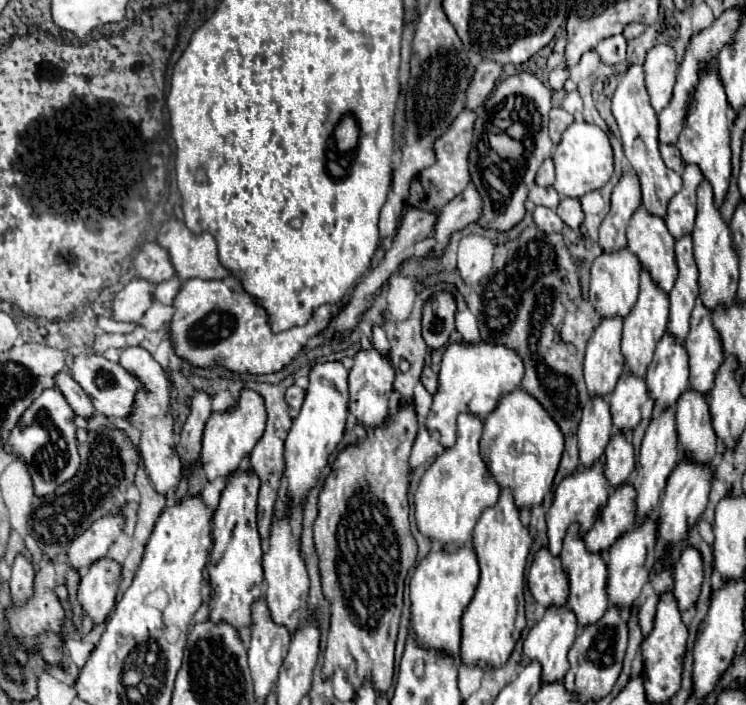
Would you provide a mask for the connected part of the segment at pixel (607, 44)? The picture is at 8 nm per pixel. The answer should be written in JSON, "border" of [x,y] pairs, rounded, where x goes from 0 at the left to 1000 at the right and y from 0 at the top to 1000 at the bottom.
{"border":[[[834,48],[818,51],[818,54],[807,57],[796,71],[810,91],[815,91],[815,94],[831,91],[839,82],[839,54]]]}

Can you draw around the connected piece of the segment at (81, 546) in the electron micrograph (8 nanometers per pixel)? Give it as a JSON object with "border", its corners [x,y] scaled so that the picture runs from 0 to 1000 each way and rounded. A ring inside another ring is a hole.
{"border":[[[164,726],[145,729],[134,738],[129,738],[107,763],[102,763],[91,780],[94,803],[99,809],[110,809],[121,803],[123,797],[139,791],[145,786],[145,777],[158,763],[158,757],[166,752],[169,735]]]}

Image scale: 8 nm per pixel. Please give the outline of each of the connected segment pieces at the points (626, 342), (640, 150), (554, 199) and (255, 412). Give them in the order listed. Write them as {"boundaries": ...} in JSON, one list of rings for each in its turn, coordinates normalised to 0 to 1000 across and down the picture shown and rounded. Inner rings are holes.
{"boundaries":[[[[861,383],[858,389],[858,417],[853,431],[847,434],[842,451],[836,451],[836,474],[834,474],[834,499],[836,508],[842,513],[842,522],[855,530],[863,533],[869,513],[874,511],[879,485],[887,479],[887,474],[893,471],[893,460],[895,460],[895,440],[898,428],[895,428],[895,417],[890,411],[885,411],[885,406],[874,397],[874,391],[869,389],[869,383]]],[[[850,91],[842,96],[836,111],[831,113],[823,136],[820,136],[820,162],[828,173],[831,190],[834,190],[834,207],[836,218],[845,230],[845,235],[853,241],[858,261],[861,261],[861,289],[869,295],[869,301],[879,306],[893,306],[895,284],[912,272],[914,252],[893,238],[885,213],[882,213],[882,165],[871,148],[871,136],[866,130],[863,119],[863,96]]],[[[713,264],[710,267],[710,275],[708,275],[708,284],[716,289],[716,292],[732,292],[737,298],[745,298],[751,281],[748,281],[748,272],[737,264],[737,267],[724,267],[724,264]]],[[[324,553],[322,567],[316,576],[303,587],[284,587],[273,607],[273,624],[271,624],[271,664],[279,678],[279,684],[287,684],[290,678],[306,681],[319,664],[327,647],[338,641],[338,633],[349,624],[349,616],[354,613],[357,601],[357,579],[351,570],[351,562],[338,553]]]]}

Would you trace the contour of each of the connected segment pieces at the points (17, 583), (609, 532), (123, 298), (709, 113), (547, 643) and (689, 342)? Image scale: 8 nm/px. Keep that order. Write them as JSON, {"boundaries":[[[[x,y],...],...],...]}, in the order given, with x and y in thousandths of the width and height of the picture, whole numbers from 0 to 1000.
{"boundaries":[[[[24,786],[16,800],[16,820],[13,820],[16,854],[32,857],[43,845],[43,828],[46,828],[46,797],[35,786]]],[[[836,684],[818,698],[818,706],[804,726],[804,735],[796,740],[794,752],[788,752],[786,777],[791,783],[815,780],[831,757],[853,743],[853,698],[847,687]]],[[[177,397],[150,426],[150,454],[155,457],[188,457],[190,445],[204,434],[206,403],[196,397]]],[[[952,85],[949,94],[936,105],[930,139],[925,145],[920,173],[906,201],[906,210],[912,213],[914,227],[920,233],[938,235],[944,252],[949,252],[957,267],[960,289],[968,289],[979,258],[979,182],[976,182],[976,139],[971,133],[971,119],[965,116],[960,85]]],[[[761,857],[756,860],[735,860],[727,879],[710,894],[705,911],[702,911],[702,933],[705,936],[724,936],[727,942],[727,967],[751,967],[756,956],[761,953],[761,922],[767,919],[769,908],[775,902],[775,882],[772,871],[761,865]]],[[[938,423],[925,451],[925,474],[917,485],[925,505],[925,545],[930,553],[952,559],[962,519],[971,511],[968,482],[954,460],[954,440],[949,440]]]]}

